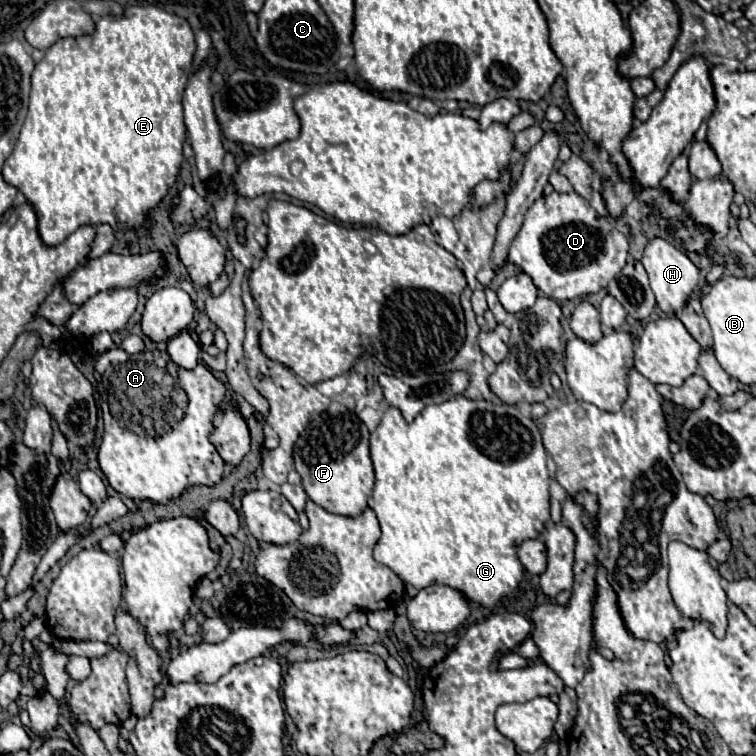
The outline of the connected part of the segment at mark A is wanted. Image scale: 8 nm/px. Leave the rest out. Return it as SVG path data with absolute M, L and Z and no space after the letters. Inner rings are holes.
M112 348L112 350L106 350L104 354L100 354L100 356L94 360L94 372L98 372L98 376L100 376L100 390L102 390L102 392L108 392L106 404L102 406L102 414L104 414L104 416L102 416L102 418L104 418L104 434L102 434L102 442L100 442L100 448L98 448L98 464L100 464L102 472L104 472L104 476L108 478L110 486L112 486L116 492L120 492L120 494L124 494L124 496L128 496L128 498L132 498L132 500L150 498L152 502L162 502L162 504L166 504L168 500L180 496L180 494L186 490L188 484L214 486L216 482L222 480L224 460L220 458L220 454L216 452L216 448L214 448L212 442L208 440L208 432L212 432L212 428L214 428L214 412L216 412L218 404L224 400L224 386L212 376L212 372L210 372L206 366L198 364L194 370L186 370L186 368L180 368L178 364L174 364L166 352L158 352L158 350L148 352L148 350L146 350L146 352L140 352L140 354L128 354L128 352L124 352L122 348ZM168 368L174 368L176 374L170 374Z

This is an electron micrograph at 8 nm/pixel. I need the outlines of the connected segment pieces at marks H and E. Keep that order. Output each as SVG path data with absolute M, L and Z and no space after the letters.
M654 238L648 242L648 246L644 248L644 256L642 256L642 264L648 272L650 278L650 288L656 296L656 302L660 306L660 310L664 310L666 314L678 314L680 310L684 310L694 294L694 288L698 288L698 280L700 280L700 272L698 268L688 260L686 254L682 254L678 248L674 248L672 244L668 244L666 240Z
M149 4L129 6L125 8L122 16L102 16L100 20L96 20L92 34L60 38L46 50L46 56L36 64L32 72L32 92L30 92L30 106L28 106L26 122L20 130L20 136L12 154L8 156L2 168L4 180L16 186L28 198L28 202L36 208L38 232L46 246L56 246L64 242L82 224L96 226L96 224L108 222L114 230L132 228L140 224L146 212L154 208L166 196L182 164L182 144L186 138L186 126L182 120L182 92L184 92L188 76L192 74L194 52L196 52L196 44L194 44L194 34L192 34L190 24L176 14L170 14L162 8Z

